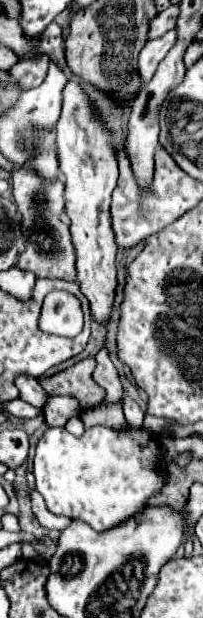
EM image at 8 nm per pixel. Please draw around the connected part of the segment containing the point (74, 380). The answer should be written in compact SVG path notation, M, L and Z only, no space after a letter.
M89 357L61 373L55 373L51 377L41 377L39 381L47 391L47 395L75 397L85 411L95 405L101 405L101 401L105 399L105 389L97 385L91 377L93 369L95 369L95 359Z

